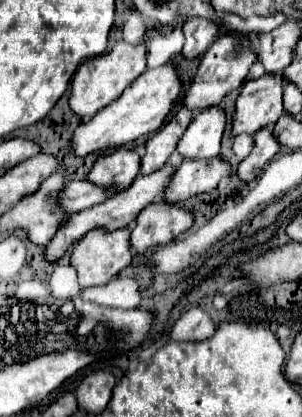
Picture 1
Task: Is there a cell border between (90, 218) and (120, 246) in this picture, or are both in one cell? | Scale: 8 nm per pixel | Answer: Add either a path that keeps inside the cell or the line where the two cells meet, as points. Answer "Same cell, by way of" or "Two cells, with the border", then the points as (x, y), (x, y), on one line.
Two cells, with the border (67, 256), (71, 247), (82, 240), (82, 238), (85, 238), (90, 230), (104, 229), (106, 232), (113, 232), (114, 230), (125, 228)

